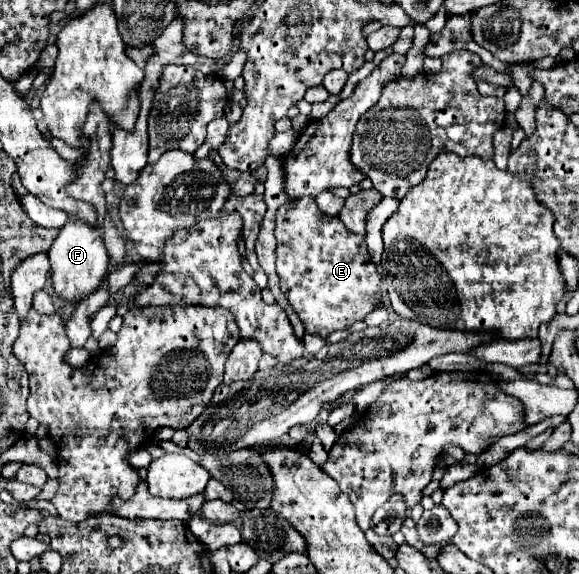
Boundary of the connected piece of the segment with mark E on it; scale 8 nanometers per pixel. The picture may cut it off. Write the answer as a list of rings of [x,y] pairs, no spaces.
[[[302,196],[298,200],[290,200],[288,204],[278,208],[276,240],[278,240],[276,272],[280,276],[280,290],[290,300],[292,308],[300,316],[308,334],[326,338],[334,330],[348,328],[354,322],[364,320],[368,312],[372,312],[378,304],[382,304],[382,290],[380,290],[382,276],[370,258],[366,240],[362,236],[356,236],[350,230],[346,230],[346,226],[338,218],[320,214],[312,196]]]

